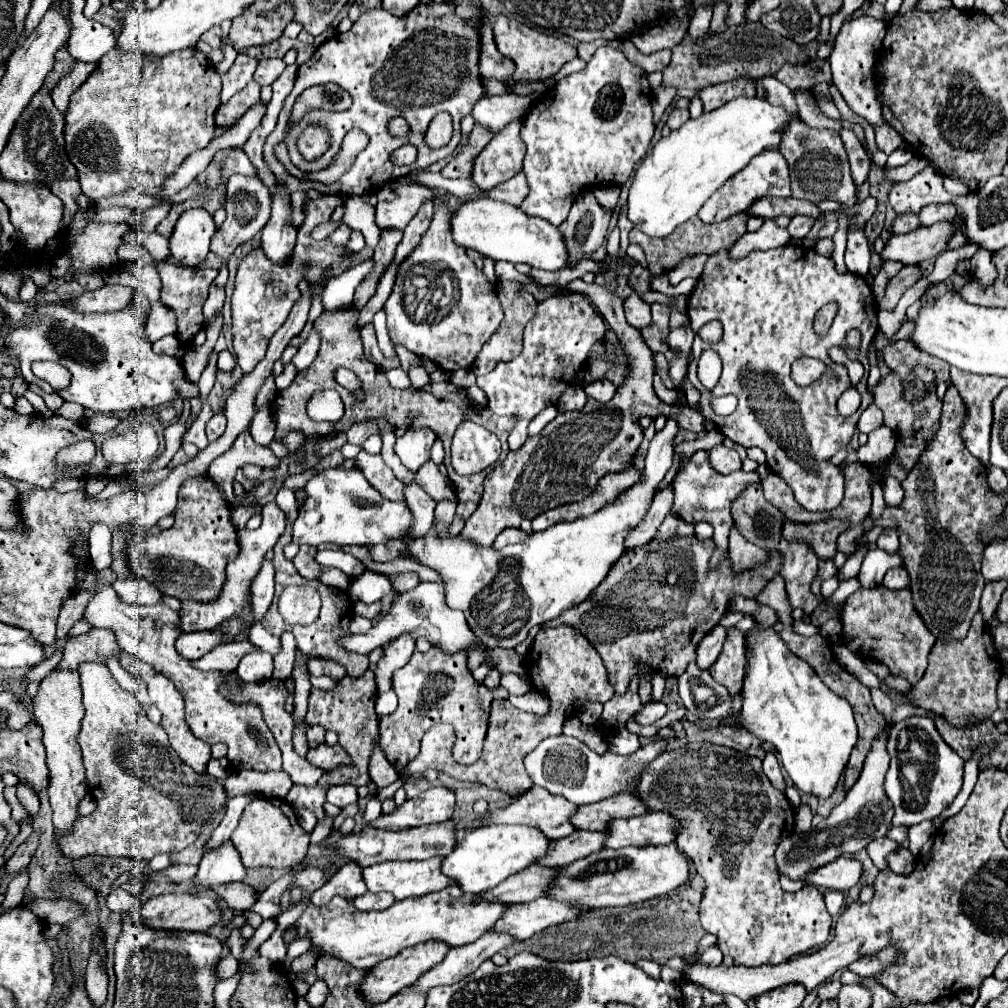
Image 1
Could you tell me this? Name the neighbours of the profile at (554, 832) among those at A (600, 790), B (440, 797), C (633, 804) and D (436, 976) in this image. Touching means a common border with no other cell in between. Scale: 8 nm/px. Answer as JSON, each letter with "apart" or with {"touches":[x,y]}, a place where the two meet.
{"A":{"touches":[556,794]},"B":"apart","C":{"touches":[571,820]},"D":"apart"}

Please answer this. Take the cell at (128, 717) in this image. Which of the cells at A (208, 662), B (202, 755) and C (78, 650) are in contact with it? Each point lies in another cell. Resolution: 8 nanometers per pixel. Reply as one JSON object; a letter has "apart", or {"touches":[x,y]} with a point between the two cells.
{"A":"apart","B":{"touches":[179,754]},"C":{"touches":[90,660]}}

